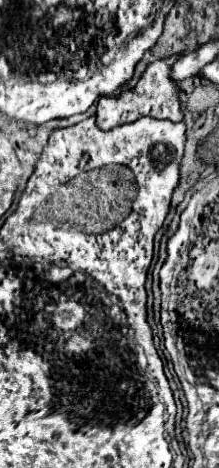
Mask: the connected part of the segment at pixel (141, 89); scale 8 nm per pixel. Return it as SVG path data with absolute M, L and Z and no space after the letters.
M174 54L170 58L162 58L158 62L148 64L142 78L134 88L124 88L116 96L102 96L98 100L98 112L96 112L96 126L100 130L112 130L120 124L136 122L142 116L154 116L154 118L168 118L172 122L180 122L184 118L182 104L180 104L180 86L178 82L172 82L172 62L178 62L178 58L184 54Z

